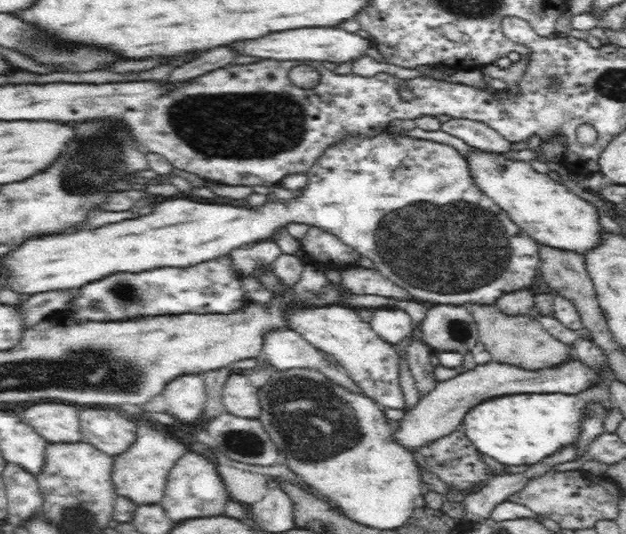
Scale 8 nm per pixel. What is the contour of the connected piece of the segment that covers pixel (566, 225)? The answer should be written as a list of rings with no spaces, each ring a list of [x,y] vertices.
[[[470,147],[463,157],[466,158],[475,185],[478,185],[479,189],[488,195],[519,228],[533,238],[537,245],[585,255],[586,252],[593,251],[599,244],[602,244],[603,230],[598,221],[598,209],[591,202],[577,197],[562,182],[554,181],[547,173],[537,172],[529,161],[507,158],[504,154],[486,152],[476,147]]]

